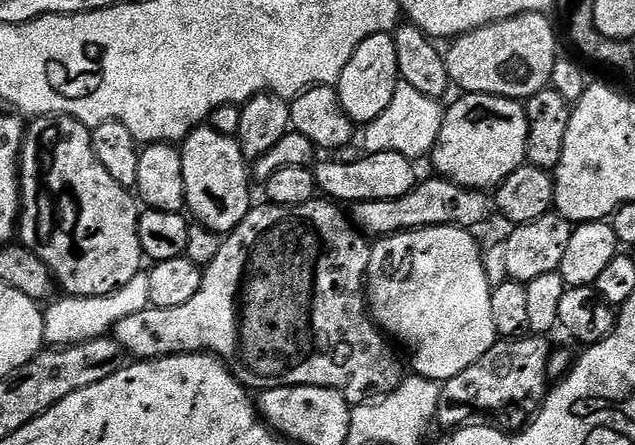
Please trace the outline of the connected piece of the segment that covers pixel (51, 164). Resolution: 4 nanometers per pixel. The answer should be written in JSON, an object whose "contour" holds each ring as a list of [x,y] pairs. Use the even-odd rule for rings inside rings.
{"contour":[[[69,115],[35,118],[26,128],[20,156],[21,246],[32,248],[41,257],[66,295],[79,295],[81,299],[111,295],[113,291],[118,291],[133,279],[139,278],[141,271],[138,270],[144,264],[138,232],[139,204],[135,196],[127,188],[116,185],[108,169],[104,169],[104,165],[96,161],[90,132],[91,128]]]}

